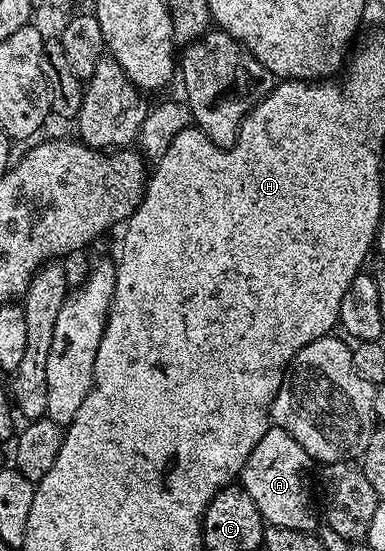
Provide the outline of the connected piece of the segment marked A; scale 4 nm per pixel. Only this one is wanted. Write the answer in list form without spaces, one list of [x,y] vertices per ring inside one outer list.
[[[272,424],[262,440],[254,444],[254,452],[250,452],[238,482],[246,492],[250,492],[250,500],[258,504],[258,512],[267,525],[315,531],[318,514],[316,510],[316,514],[312,511],[312,490],[308,487],[308,469],[311,466],[314,466],[314,459],[308,455],[306,448],[302,448],[290,432]]]

